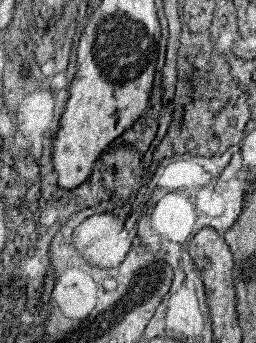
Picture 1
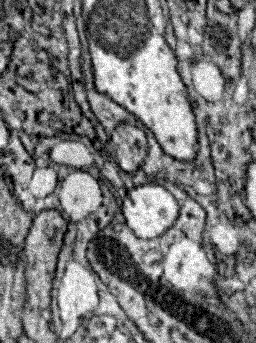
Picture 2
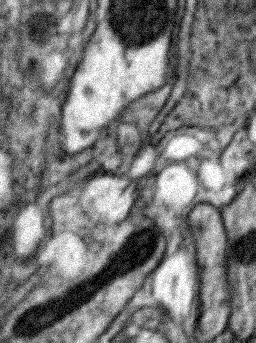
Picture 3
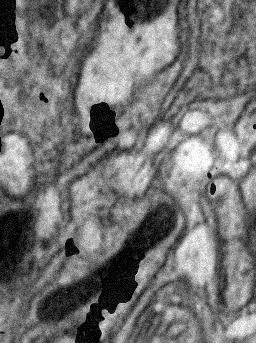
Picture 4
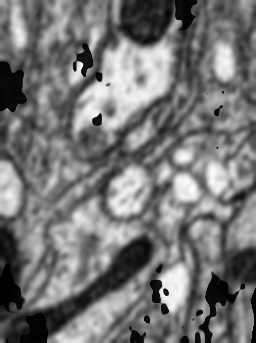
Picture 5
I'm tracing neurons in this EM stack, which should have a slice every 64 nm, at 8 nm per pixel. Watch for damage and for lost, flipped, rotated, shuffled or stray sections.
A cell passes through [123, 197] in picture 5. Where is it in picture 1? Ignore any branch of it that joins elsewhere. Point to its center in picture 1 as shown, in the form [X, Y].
[102, 242]

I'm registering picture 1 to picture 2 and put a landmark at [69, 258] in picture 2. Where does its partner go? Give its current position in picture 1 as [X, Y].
[191, 278]

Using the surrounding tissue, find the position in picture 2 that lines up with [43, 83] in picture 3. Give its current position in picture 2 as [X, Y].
[212, 93]

